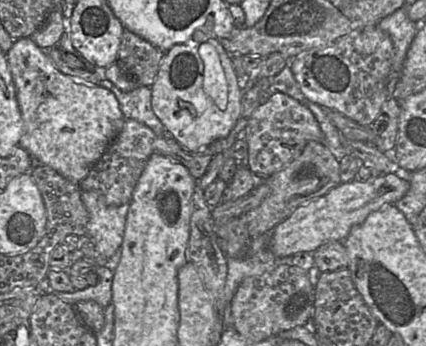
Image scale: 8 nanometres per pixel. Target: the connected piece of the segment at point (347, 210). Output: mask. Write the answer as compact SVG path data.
M388 173L366 182L352 180L339 184L325 195L299 206L288 218L277 224L269 235L269 249L279 258L300 252L314 253L330 241L344 241L350 231L363 223L368 215L386 204L395 204L409 190L407 179Z

